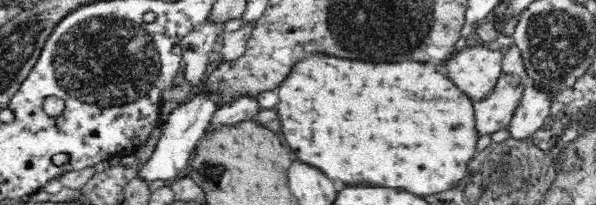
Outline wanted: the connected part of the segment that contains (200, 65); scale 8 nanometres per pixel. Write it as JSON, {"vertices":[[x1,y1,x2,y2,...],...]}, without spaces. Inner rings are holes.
{"vertices":[[242,18,232,19,226,25,212,25,207,20,181,40,184,79,188,81,190,87,196,87,198,83,202,83,202,79,209,69,208,57,210,57,210,51,214,49,218,35,238,31,244,25,245,21]]}

